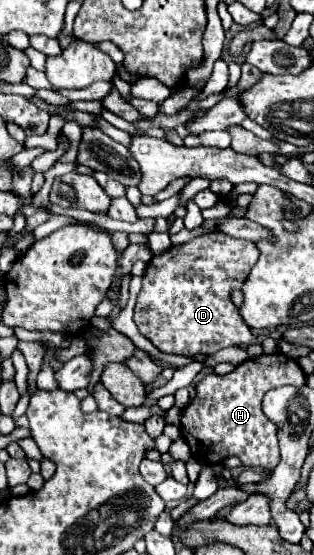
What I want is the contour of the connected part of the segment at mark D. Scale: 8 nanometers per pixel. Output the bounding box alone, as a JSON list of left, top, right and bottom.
[134,232,259,356]

